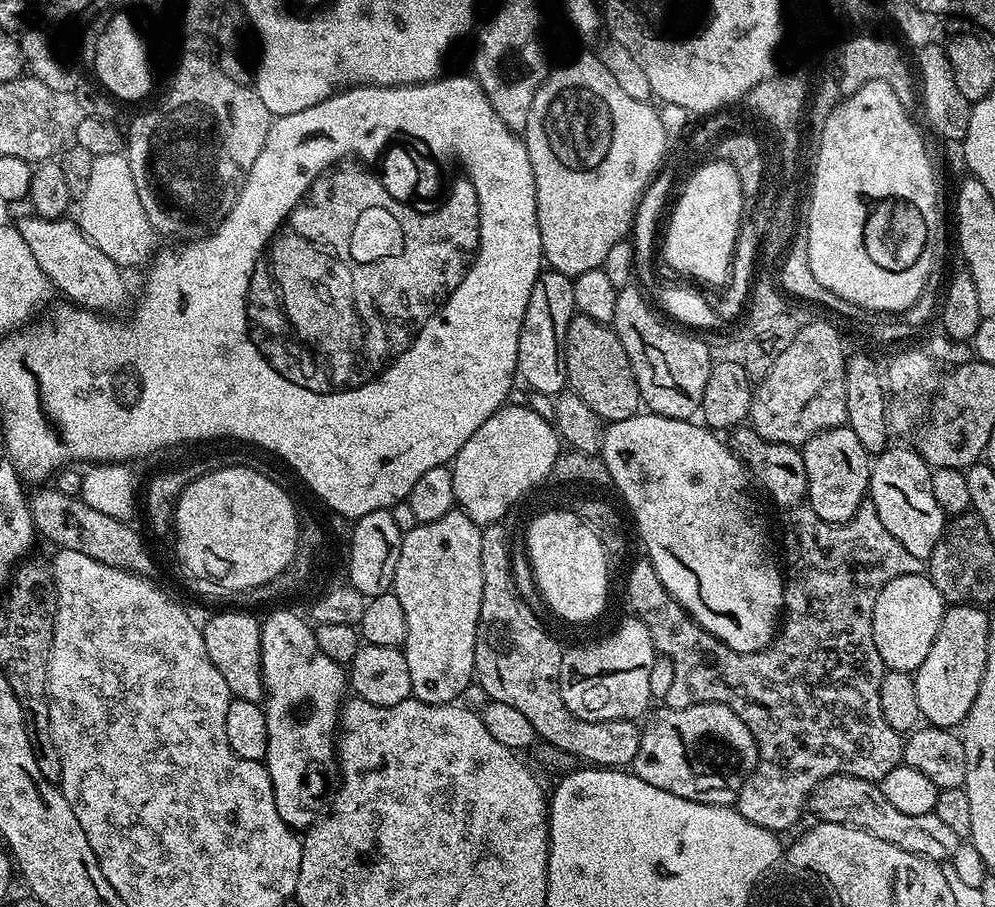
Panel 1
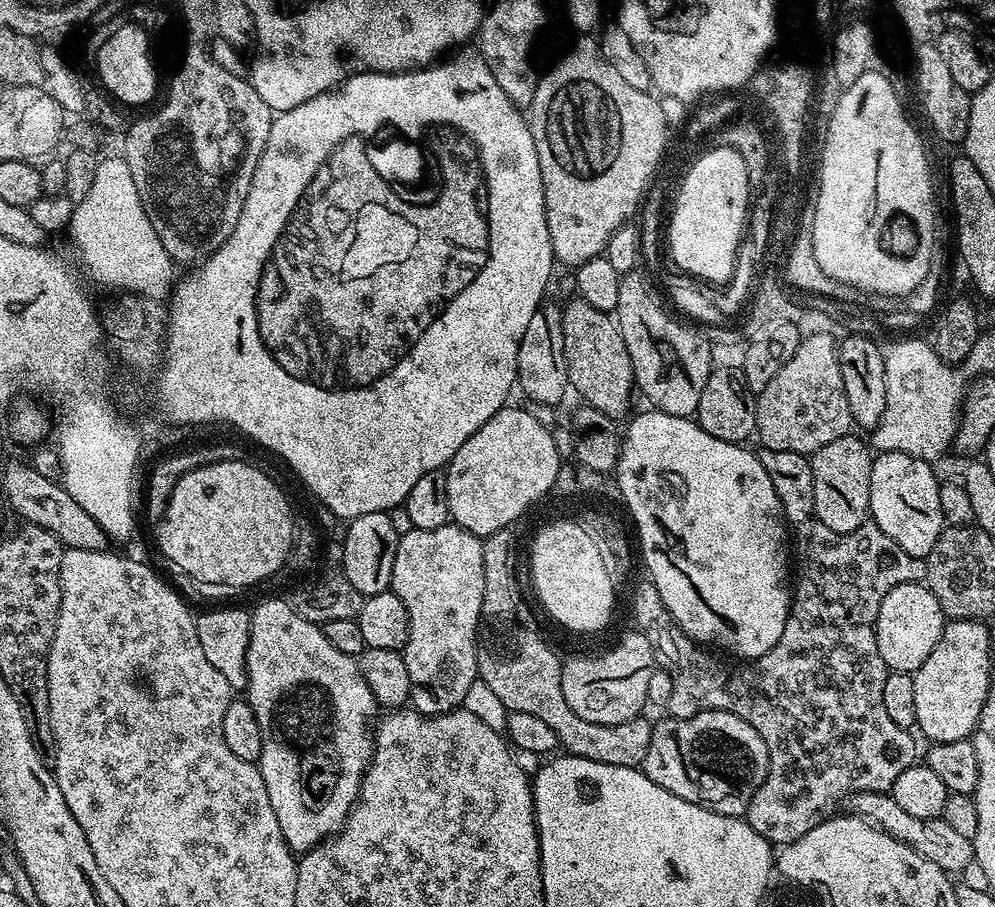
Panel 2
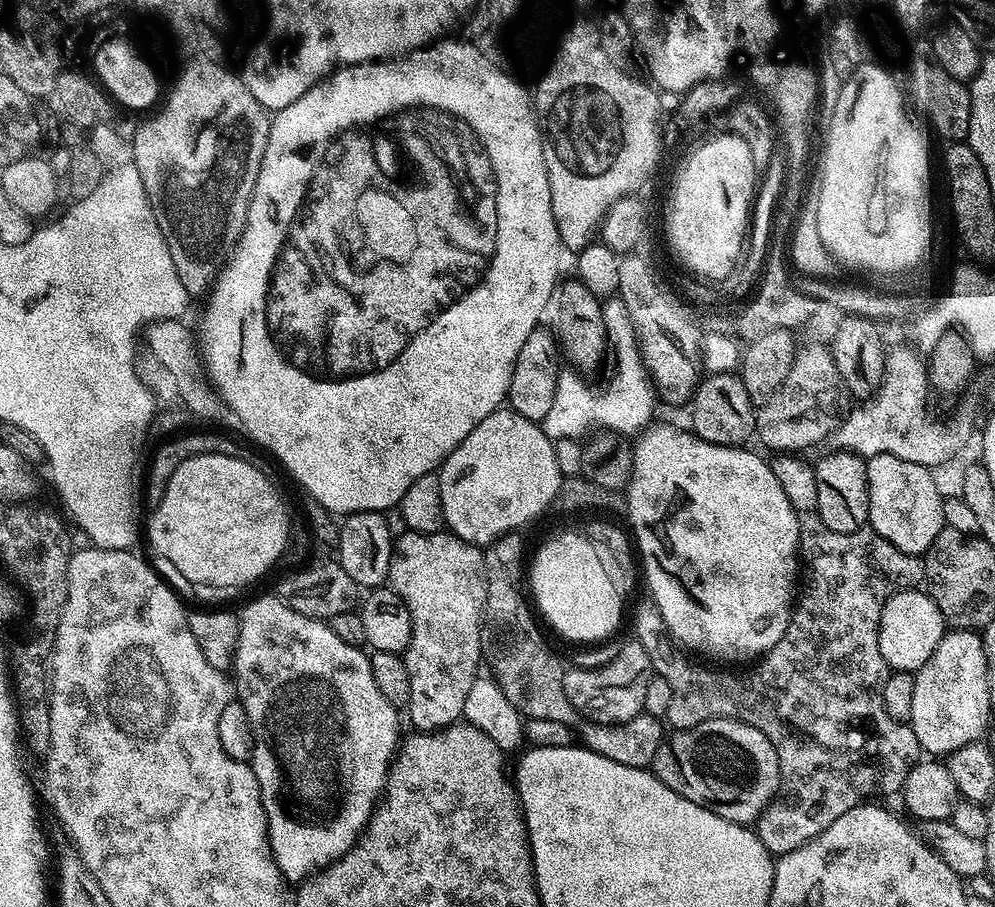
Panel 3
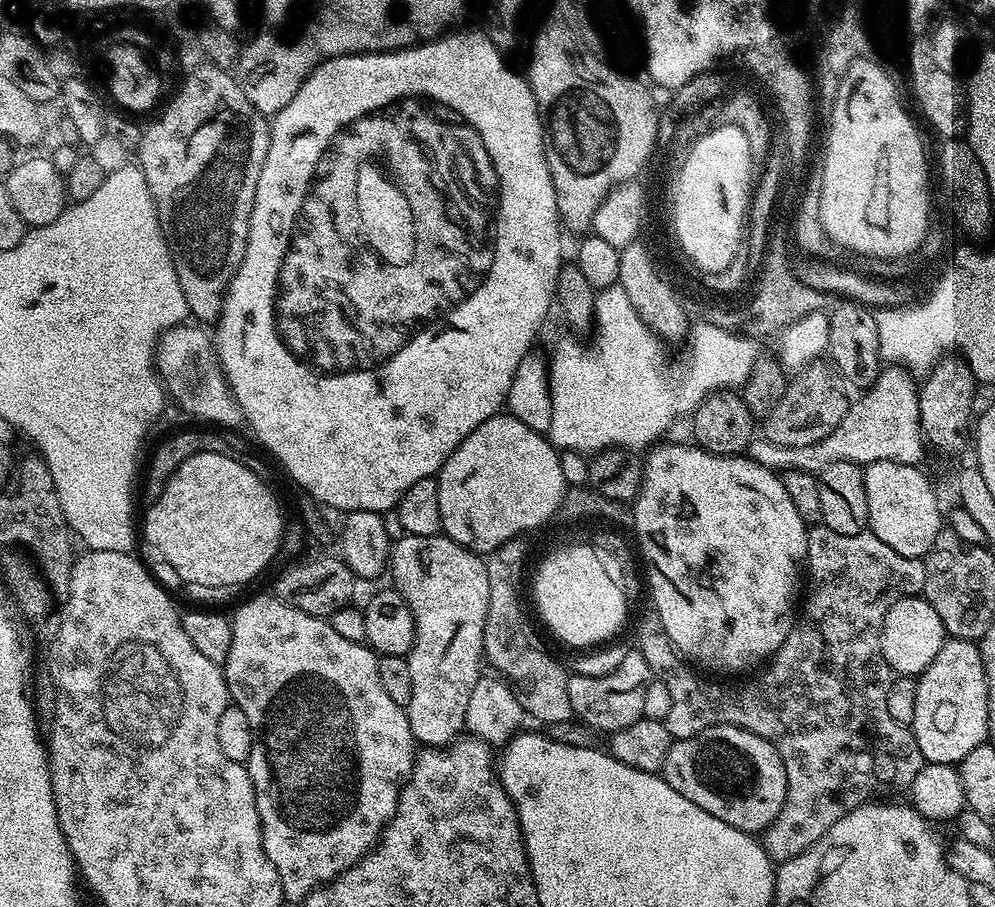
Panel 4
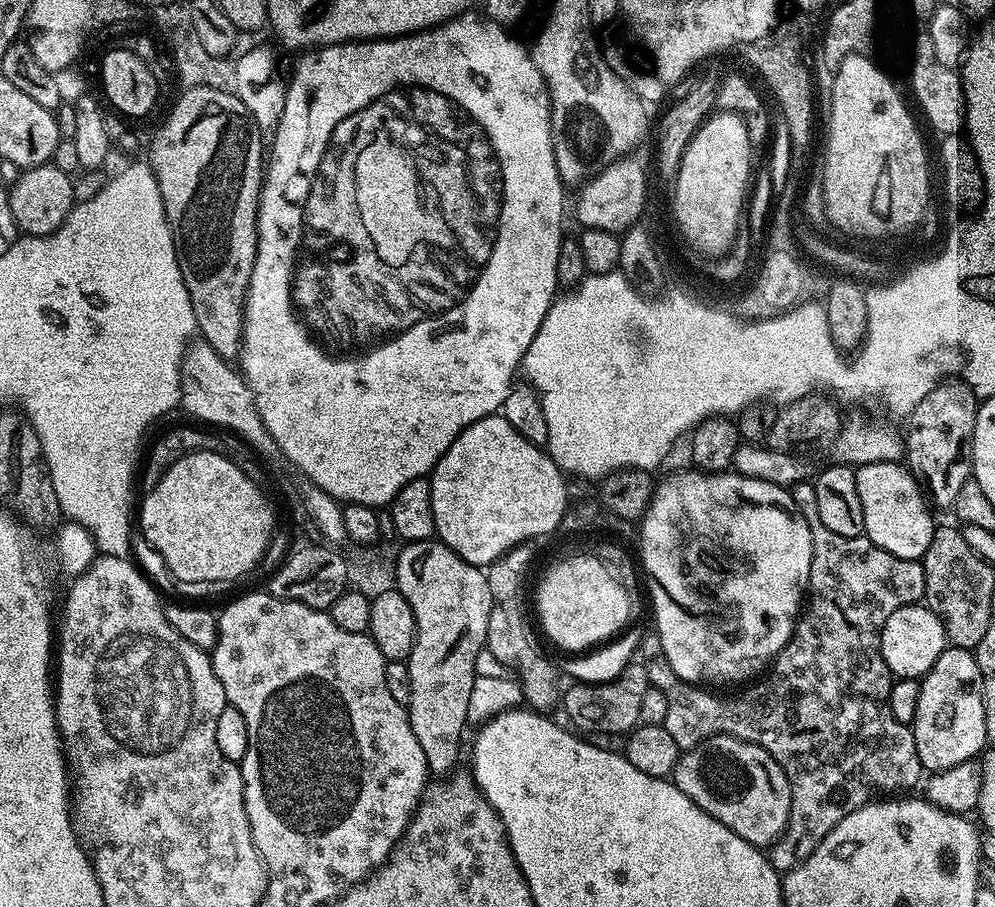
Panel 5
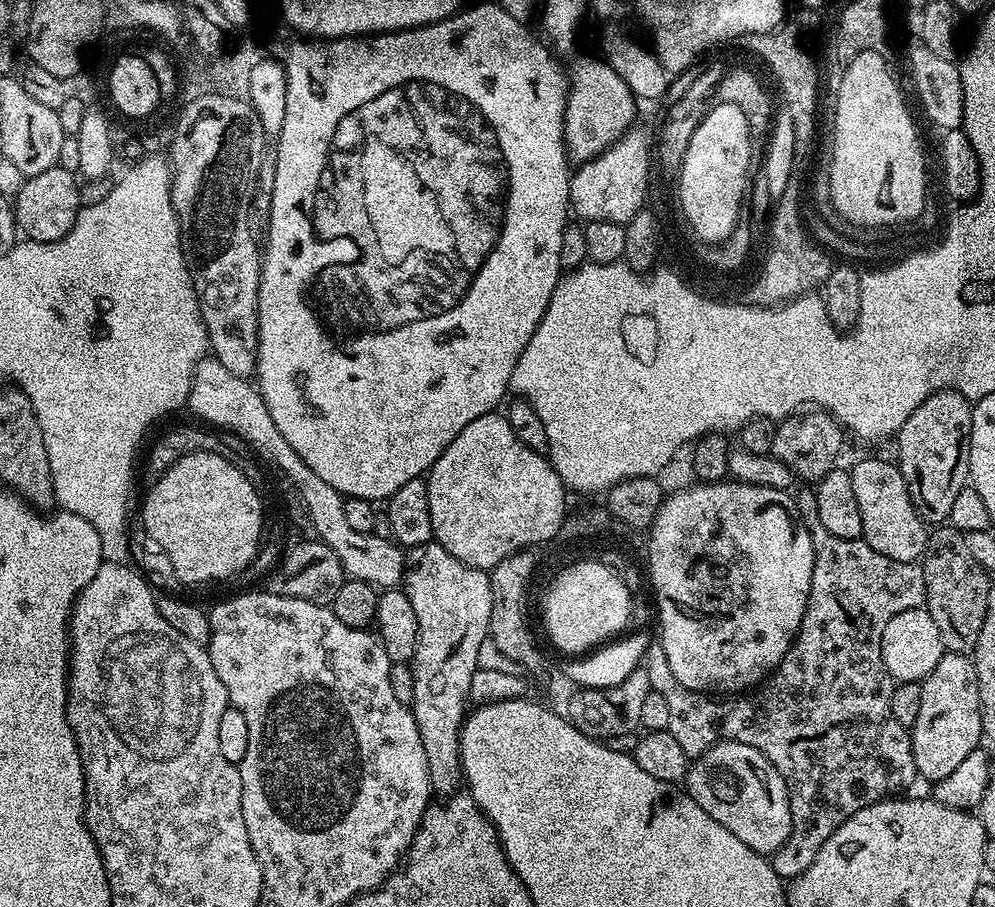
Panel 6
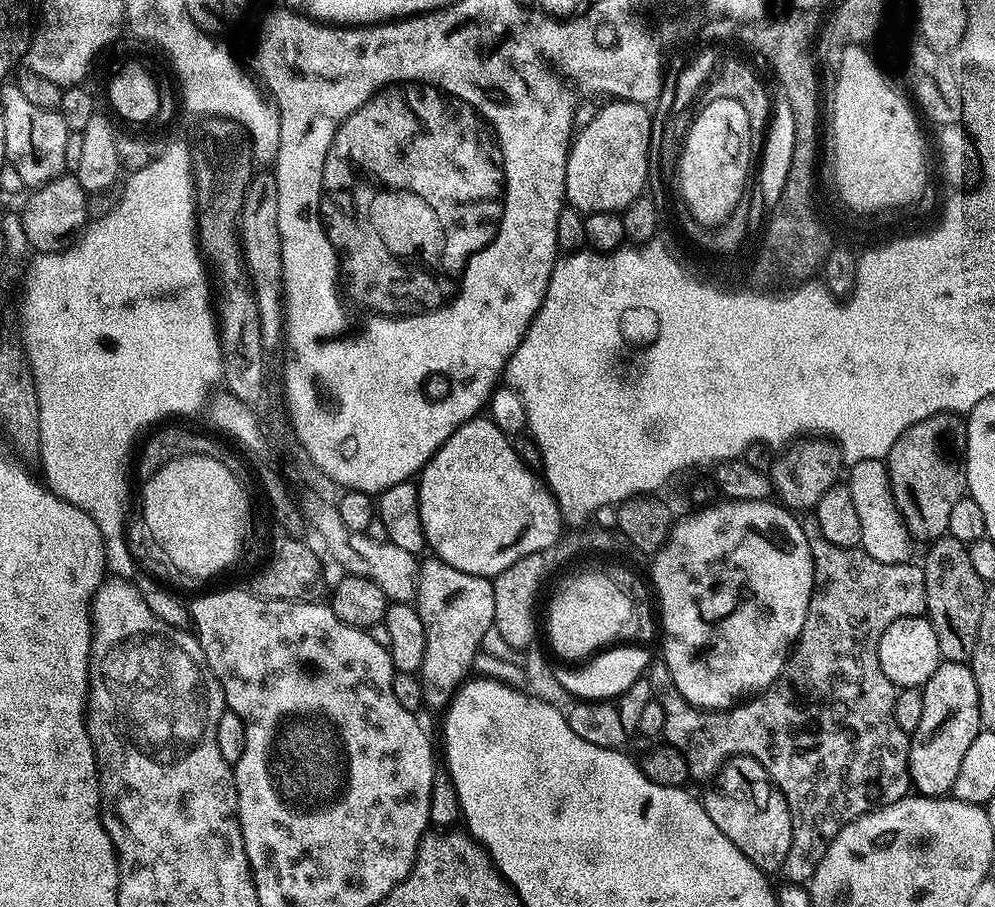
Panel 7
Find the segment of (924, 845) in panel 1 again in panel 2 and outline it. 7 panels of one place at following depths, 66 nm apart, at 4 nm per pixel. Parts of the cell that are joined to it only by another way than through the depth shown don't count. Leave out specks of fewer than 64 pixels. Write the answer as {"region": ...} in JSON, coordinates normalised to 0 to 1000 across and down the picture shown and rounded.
{"region":[[[858,873],[851,879],[851,894],[857,900],[862,900],[873,908],[879,908],[880,912],[888,914],[890,920],[894,920],[903,928],[915,933],[927,946],[939,950],[949,961],[954,964],[968,963],[972,953],[978,951],[977,927],[973,926],[968,920],[962,920],[955,912],[955,906],[948,902],[936,904],[935,902],[918,902],[912,893],[907,893],[903,884],[898,884],[895,875],[890,873]]]}

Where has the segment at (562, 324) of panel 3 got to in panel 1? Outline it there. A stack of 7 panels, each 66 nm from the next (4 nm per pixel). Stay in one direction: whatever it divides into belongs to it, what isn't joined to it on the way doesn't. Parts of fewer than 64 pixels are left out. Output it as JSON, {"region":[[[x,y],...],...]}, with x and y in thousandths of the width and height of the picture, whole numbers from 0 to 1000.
{"region":[[[582,346],[576,348],[571,361],[567,389],[569,390],[570,427],[579,432],[604,464],[628,463],[644,453],[643,431],[641,421],[637,417],[637,408],[633,404],[633,395],[629,395],[629,386],[614,359],[597,355],[597,351],[592,348]]]}

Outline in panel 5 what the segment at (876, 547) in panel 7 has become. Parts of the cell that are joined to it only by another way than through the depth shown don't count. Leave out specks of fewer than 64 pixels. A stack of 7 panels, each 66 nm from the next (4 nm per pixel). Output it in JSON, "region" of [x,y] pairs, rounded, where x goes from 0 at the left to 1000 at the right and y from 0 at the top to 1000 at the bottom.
{"region":[[[891,507],[877,512],[865,512],[860,516],[862,531],[862,549],[866,553],[866,571],[869,573],[868,590],[878,602],[886,602],[894,611],[912,617],[925,617],[935,602],[942,579],[937,578],[937,569],[933,566],[934,552],[925,537],[925,533],[917,526],[908,510]]]}

